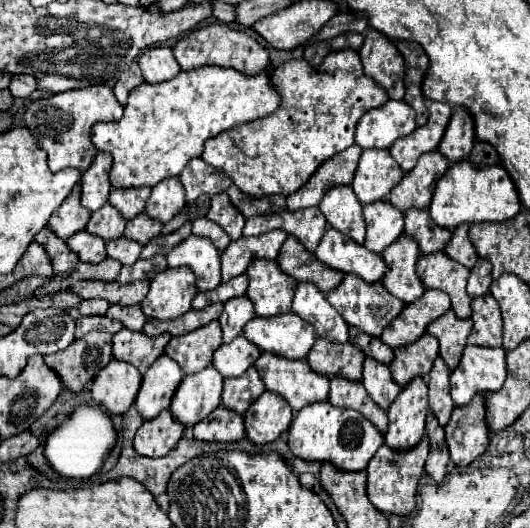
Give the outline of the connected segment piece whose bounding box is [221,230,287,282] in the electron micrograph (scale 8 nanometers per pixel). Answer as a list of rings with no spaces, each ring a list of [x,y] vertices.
[[[273,230],[271,234],[261,234],[259,238],[239,238],[231,242],[221,252],[223,282],[243,274],[253,258],[277,258],[285,238],[287,234],[283,234],[283,230]]]

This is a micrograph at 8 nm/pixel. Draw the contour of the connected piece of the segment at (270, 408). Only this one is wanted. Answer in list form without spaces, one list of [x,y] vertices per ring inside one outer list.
[[[267,390],[249,406],[245,414],[247,438],[255,444],[273,442],[289,428],[291,418],[291,406],[287,406],[287,402],[279,398],[279,394],[271,394]]]

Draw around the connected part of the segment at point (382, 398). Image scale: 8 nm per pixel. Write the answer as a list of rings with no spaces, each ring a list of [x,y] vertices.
[[[365,358],[363,386],[367,388],[373,402],[379,404],[383,410],[389,408],[389,404],[395,400],[395,396],[401,390],[401,386],[397,382],[393,382],[393,378],[389,374],[389,366],[375,362],[373,358]]]

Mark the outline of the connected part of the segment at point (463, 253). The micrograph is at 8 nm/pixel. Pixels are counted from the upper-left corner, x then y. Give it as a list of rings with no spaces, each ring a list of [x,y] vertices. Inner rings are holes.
[[[459,226],[459,230],[453,230],[451,240],[445,246],[445,254],[467,268],[473,268],[473,264],[477,262],[477,254],[467,232],[469,232],[469,226]]]

